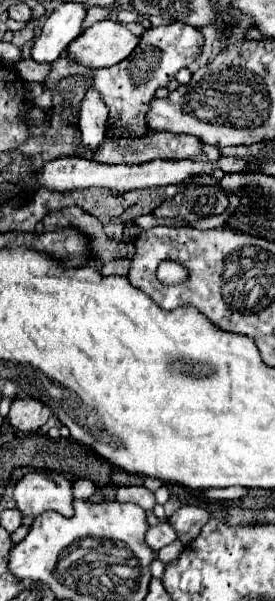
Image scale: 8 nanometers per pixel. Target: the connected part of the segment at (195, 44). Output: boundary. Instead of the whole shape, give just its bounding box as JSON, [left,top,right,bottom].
[83,22,203,134]

